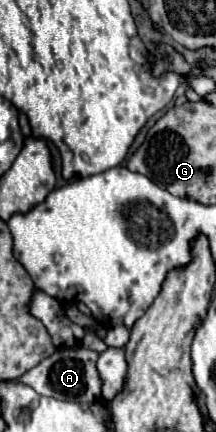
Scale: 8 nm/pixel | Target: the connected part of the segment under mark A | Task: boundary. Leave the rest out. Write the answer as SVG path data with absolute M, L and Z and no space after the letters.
M83 346L73 348L59 348L53 356L39 362L35 368L25 372L19 382L31 386L43 396L53 396L57 400L69 400L69 402L95 402L101 398L101 376L97 372L97 358L99 354L95 350L85 350Z

